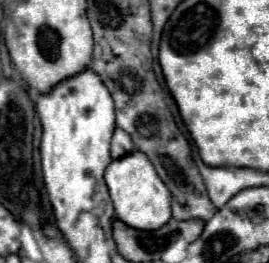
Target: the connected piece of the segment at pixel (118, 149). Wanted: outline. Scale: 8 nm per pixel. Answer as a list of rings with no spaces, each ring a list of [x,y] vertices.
[[[116,128],[114,130],[114,136],[112,136],[112,148],[110,148],[110,156],[112,158],[122,158],[124,154],[130,154],[134,150],[134,144],[132,144],[132,138],[124,132],[124,130],[120,130],[120,128]]]

